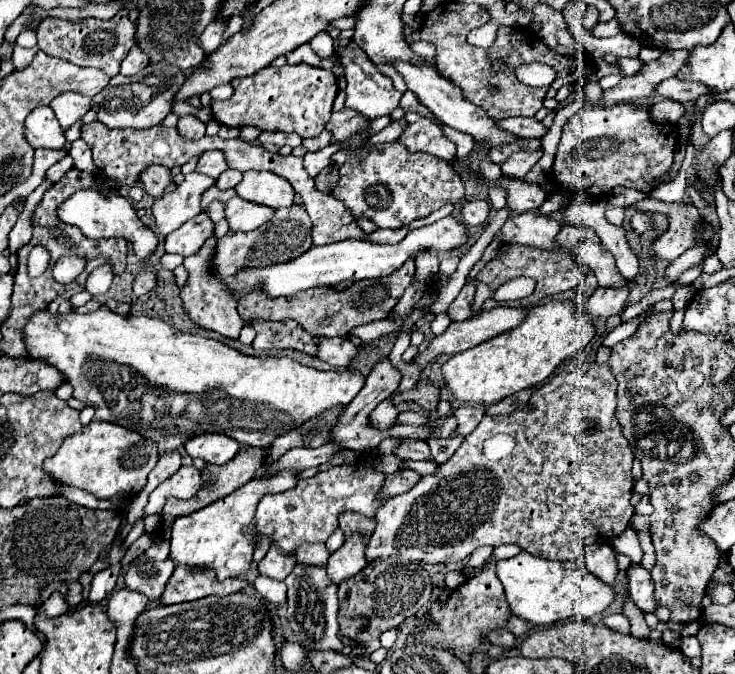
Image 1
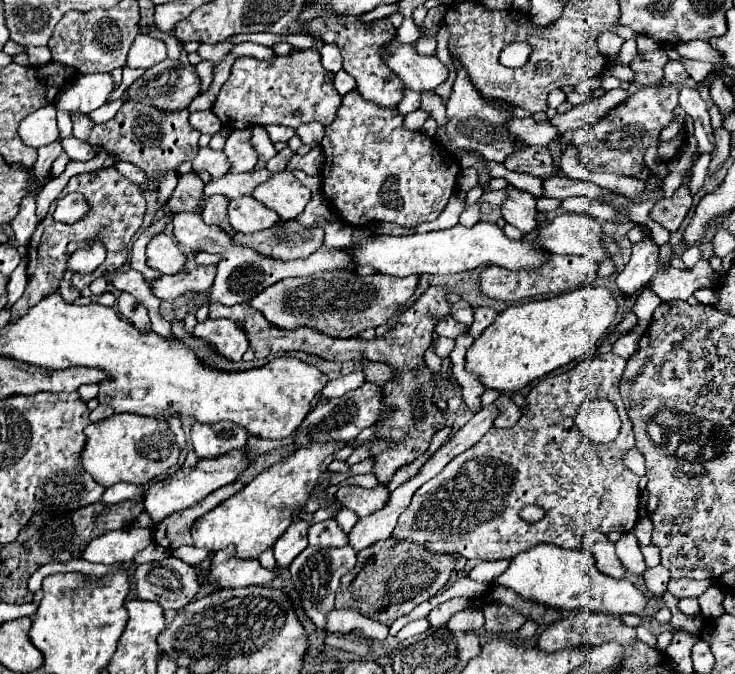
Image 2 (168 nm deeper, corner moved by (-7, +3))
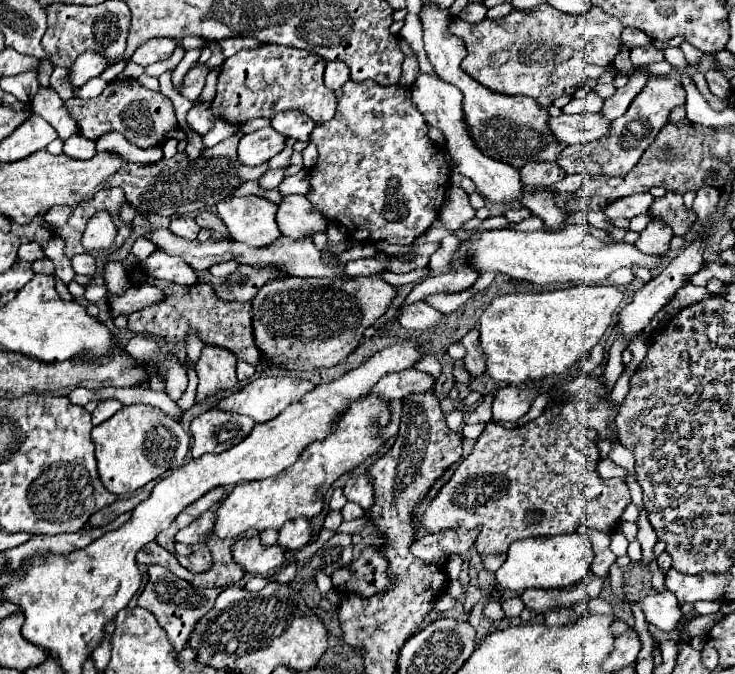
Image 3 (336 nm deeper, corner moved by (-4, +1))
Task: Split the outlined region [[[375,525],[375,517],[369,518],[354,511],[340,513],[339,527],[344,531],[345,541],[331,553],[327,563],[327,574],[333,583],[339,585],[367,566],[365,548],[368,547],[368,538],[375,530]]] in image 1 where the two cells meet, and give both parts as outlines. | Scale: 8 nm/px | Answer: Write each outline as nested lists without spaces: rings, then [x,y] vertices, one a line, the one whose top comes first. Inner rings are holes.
[[[354,511],[340,513],[339,527],[341,531],[344,531],[345,537],[352,535],[355,531],[363,531],[369,538],[375,530],[375,525],[375,517],[369,518]]]
[[[355,531],[345,537],[344,544],[331,553],[327,563],[327,574],[333,583],[343,583],[344,579],[358,574],[367,566],[365,548],[368,547],[368,537],[363,531]]]

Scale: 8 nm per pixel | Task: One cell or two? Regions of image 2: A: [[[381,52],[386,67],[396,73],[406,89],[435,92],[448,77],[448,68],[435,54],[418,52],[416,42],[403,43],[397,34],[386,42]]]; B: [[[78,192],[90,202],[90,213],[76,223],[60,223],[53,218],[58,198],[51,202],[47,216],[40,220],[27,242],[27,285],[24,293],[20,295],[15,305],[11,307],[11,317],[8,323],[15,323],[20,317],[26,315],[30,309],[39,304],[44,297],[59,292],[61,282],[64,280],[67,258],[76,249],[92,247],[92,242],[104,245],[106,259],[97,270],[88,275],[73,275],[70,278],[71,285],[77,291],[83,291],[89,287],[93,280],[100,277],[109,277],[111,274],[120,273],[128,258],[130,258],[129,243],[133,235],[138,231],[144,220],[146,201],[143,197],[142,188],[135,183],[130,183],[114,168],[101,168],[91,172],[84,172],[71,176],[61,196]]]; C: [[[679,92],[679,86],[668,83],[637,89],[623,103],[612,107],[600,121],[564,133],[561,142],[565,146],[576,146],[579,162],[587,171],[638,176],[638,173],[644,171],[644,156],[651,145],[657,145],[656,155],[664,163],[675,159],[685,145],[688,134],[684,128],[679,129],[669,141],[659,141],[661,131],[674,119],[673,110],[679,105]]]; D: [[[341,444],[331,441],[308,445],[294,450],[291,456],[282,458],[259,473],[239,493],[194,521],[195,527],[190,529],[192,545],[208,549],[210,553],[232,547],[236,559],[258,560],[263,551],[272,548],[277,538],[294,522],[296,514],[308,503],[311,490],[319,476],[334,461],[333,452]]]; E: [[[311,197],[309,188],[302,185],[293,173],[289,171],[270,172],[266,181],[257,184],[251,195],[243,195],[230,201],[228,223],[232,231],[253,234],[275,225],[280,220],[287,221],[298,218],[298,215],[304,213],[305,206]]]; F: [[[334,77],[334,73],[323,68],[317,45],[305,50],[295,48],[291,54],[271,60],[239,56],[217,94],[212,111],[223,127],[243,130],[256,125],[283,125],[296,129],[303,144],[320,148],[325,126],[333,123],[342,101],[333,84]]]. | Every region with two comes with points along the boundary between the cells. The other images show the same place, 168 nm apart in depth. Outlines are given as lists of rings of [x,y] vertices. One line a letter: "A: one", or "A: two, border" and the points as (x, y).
A: one
B: one
C: one
D: one
E: two, border (250, 195), (274, 210), (280, 219)
F: two, border (324, 126), (320, 122), (312, 121), (301, 124), (296, 130)

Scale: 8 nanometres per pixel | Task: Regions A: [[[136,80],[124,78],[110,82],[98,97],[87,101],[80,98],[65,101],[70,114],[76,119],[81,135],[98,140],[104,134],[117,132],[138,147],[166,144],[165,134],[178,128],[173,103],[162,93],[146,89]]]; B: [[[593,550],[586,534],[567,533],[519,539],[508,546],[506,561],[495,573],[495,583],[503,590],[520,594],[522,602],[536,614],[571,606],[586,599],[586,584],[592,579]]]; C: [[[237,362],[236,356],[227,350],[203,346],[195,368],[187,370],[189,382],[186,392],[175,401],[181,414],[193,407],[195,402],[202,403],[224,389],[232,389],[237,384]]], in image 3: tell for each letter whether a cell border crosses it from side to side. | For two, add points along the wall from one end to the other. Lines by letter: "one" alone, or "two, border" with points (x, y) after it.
A: one
B: two, border (589, 573), (569, 586), (556, 588), (530, 587), (519, 593)
C: two, border (195, 368), (194, 372), (198, 380), (195, 401)

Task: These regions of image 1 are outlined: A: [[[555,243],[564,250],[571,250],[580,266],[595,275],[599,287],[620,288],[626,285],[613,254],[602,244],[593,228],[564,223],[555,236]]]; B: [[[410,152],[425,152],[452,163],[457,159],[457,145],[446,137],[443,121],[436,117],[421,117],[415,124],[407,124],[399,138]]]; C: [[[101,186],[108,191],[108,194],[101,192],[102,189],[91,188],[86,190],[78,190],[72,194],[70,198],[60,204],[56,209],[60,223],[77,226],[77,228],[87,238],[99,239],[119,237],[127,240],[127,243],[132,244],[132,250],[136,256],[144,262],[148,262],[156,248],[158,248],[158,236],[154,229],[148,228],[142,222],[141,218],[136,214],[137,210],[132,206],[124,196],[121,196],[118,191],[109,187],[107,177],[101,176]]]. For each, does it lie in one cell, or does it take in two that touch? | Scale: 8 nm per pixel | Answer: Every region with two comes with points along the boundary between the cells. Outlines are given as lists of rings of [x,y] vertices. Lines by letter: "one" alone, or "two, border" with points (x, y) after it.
A: one
B: one
C: one

